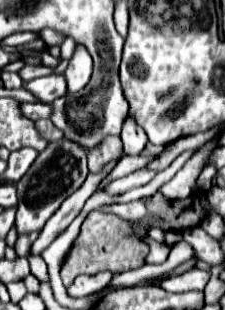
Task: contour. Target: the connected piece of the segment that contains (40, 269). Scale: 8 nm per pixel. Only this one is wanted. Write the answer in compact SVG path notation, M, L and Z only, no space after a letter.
M29 257L31 263L31 273L39 277L39 281L49 281L49 273L47 273L47 265L41 257Z

